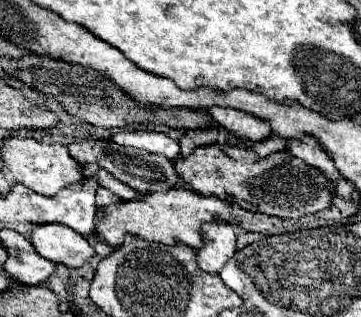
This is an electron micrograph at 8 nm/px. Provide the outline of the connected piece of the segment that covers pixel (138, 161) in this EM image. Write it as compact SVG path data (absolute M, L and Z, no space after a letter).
M84 139L80 143L72 143L68 145L68 153L70 157L74 157L78 163L96 163L102 169L106 169L108 173L112 173L118 181L122 181L124 185L140 191L140 193L152 193L152 191L168 191L172 189L178 181L180 175L174 169L174 161L170 161L164 155L154 155L142 149L134 149L134 147L114 147L110 141L100 141L100 139Z

